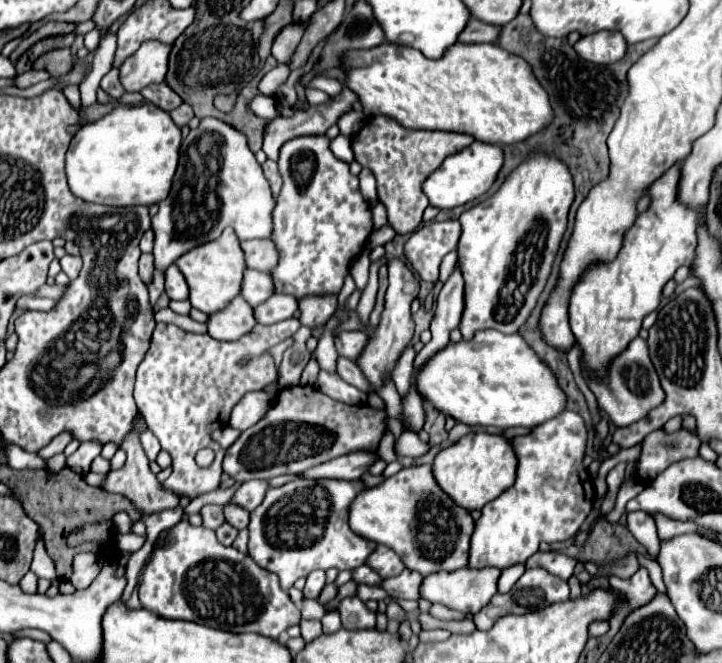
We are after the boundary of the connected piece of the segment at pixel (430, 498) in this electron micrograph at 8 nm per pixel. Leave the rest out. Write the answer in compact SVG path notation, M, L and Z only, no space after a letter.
M409 466L383 484L363 490L351 504L349 524L353 532L401 554L407 568L427 576L439 570L465 568L469 562L469 540L473 518L467 510L453 504L437 486L431 466Z

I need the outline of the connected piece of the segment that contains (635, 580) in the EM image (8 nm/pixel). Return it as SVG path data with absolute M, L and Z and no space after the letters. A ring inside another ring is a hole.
M643 566L637 570L637 574L631 576L631 580L619 580L619 578L611 576L609 582L613 588L621 590L629 598L631 608L639 608L639 606L647 604L653 598L653 594L657 592L655 586L651 584L647 568L643 568Z

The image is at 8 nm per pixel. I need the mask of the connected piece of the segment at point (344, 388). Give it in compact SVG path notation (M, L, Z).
M325 370L319 372L317 384L315 384L323 394L341 400L345 404L365 404L367 402L367 394L361 394L361 390L353 388L351 384L347 384L345 380L341 380L337 374L329 374Z

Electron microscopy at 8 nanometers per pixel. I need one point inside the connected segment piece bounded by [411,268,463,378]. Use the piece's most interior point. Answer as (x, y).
(447, 316)

